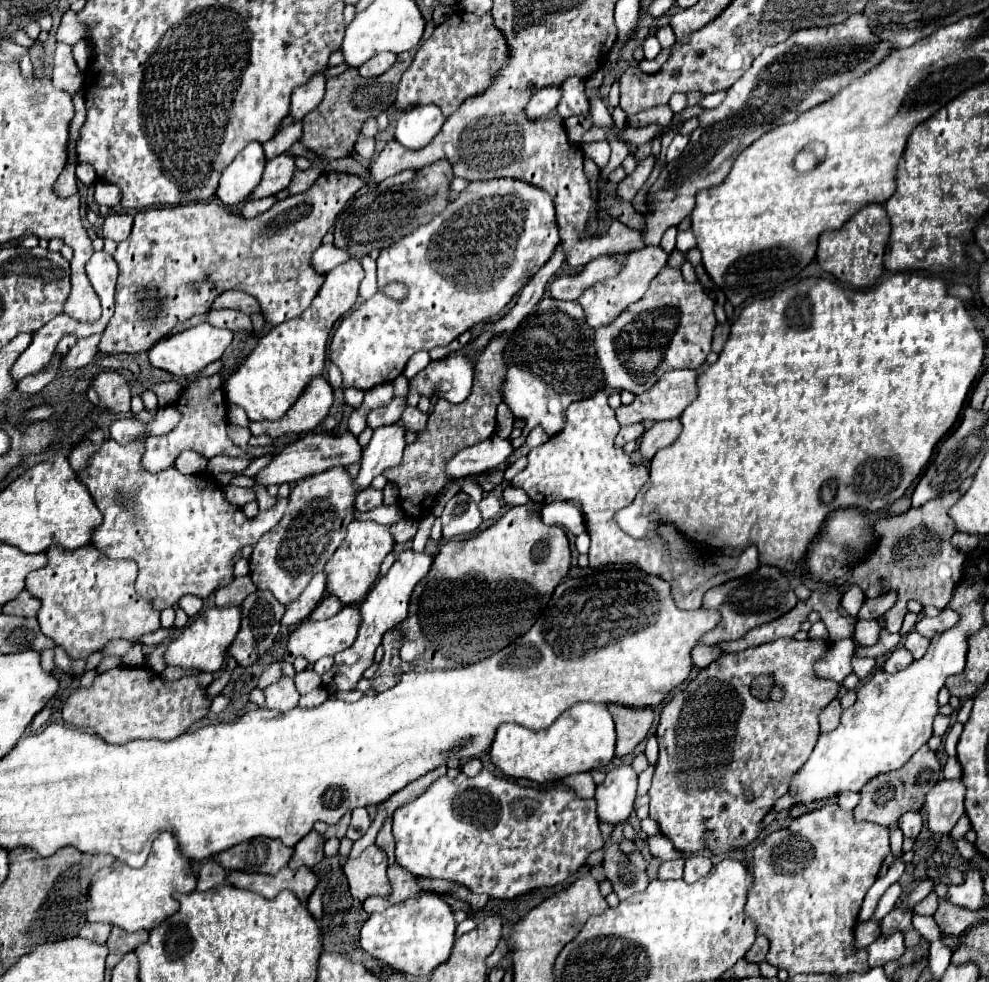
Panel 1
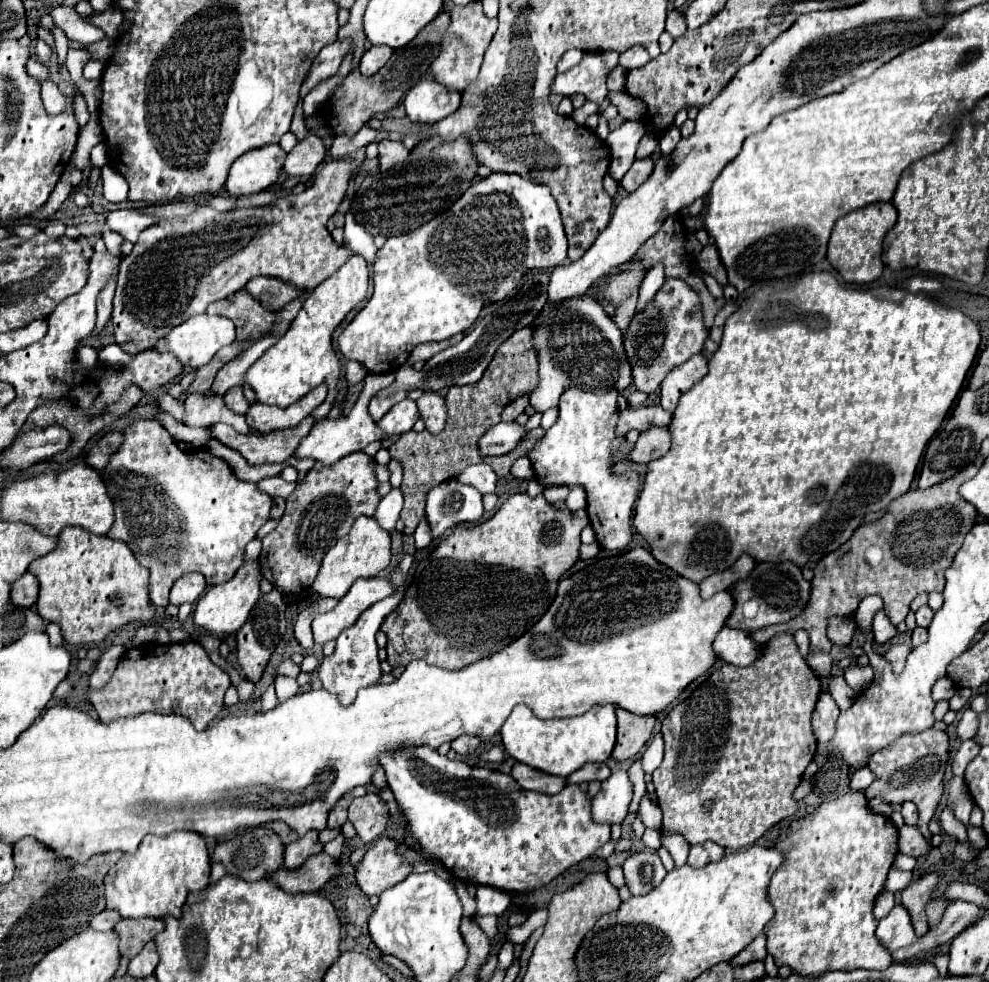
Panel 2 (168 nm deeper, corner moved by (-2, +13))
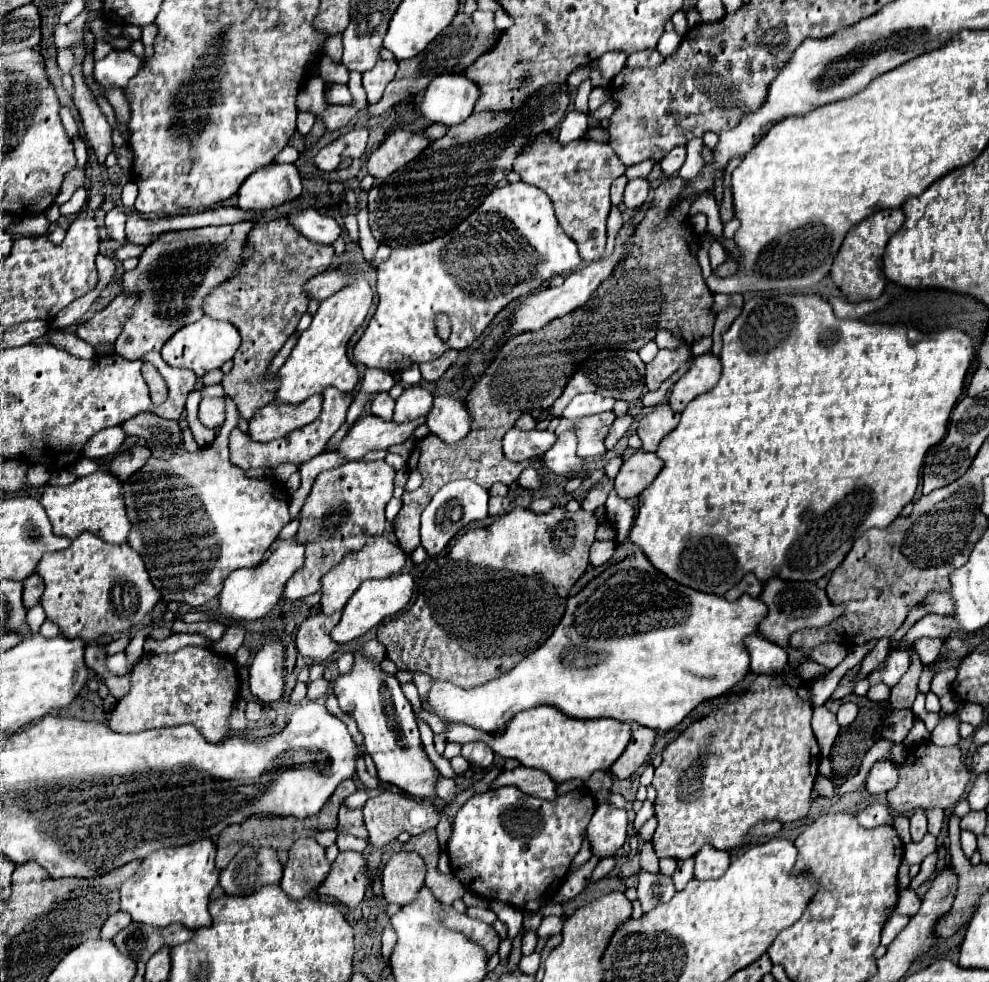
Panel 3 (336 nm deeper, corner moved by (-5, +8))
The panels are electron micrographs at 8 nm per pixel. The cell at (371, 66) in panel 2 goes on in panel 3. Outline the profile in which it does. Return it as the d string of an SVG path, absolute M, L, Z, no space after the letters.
M380 60L372 70L364 72L364 88L368 94L368 104L380 102L384 88L388 82L392 82L396 70L398 70L396 60Z

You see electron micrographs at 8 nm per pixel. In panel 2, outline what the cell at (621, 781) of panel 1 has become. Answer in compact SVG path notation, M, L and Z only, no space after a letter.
M625 769L613 771L601 781L599 793L593 797L593 819L597 823L621 823L633 799L633 783Z

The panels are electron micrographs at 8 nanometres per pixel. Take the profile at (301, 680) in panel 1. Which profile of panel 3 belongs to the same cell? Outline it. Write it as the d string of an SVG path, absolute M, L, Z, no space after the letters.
M320 678L320 680L314 680L308 684L308 698L310 700L318 700L322 696L326 696L330 692L330 682Z

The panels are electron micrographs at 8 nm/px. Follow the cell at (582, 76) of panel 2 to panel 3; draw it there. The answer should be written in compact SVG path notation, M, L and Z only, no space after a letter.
M612 50L612 52L606 52L604 56L598 58L600 72L604 76L602 88L608 88L608 82L626 66L626 58L628 58L628 54L624 50Z

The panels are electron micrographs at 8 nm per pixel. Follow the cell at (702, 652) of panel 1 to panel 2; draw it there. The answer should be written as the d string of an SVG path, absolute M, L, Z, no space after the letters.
M723 627L713 641L715 655L725 663L733 663L739 667L753 663L757 659L757 649L759 645L751 641L751 635L747 631L731 627Z

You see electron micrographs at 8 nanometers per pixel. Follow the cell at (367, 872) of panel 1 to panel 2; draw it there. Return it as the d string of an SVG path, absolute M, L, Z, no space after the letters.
M379 837L369 845L365 857L355 867L357 885L365 895L379 895L411 873L411 863L403 861L395 849L397 843L387 837Z

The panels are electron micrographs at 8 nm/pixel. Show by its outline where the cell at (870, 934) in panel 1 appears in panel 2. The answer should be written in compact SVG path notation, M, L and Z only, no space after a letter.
M883 891L879 897L877 897L877 903L875 903L875 909L873 909L873 915L875 915L875 919L879 921L879 919L883 919L883 917L887 917L887 913L893 909L893 893L889 893L889 891Z

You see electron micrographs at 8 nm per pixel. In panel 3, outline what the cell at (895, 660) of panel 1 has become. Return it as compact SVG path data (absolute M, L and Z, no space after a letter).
M896 648L884 658L884 662L878 664L878 668L874 672L870 672L870 686L882 682L888 688L892 688L900 682L900 678L908 672L908 668L910 668L908 652Z

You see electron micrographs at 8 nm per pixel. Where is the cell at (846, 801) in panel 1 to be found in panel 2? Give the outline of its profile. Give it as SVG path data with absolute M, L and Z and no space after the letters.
M861 767L851 777L851 789L853 791L863 791L871 785L871 781L873 781L873 773L867 767Z

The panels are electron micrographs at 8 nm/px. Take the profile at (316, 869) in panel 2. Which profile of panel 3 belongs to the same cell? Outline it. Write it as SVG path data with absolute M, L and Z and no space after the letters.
M340 852L332 864L330 876L318 892L332 896L346 906L358 906L368 886L368 860L360 852Z

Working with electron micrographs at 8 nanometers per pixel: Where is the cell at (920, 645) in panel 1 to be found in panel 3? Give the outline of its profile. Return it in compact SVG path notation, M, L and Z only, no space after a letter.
M918 638L916 642L914 642L914 650L918 652L918 656L920 656L920 660L922 660L922 664L932 664L936 658L938 658L938 654L940 654L940 648L942 648L942 640L940 638Z

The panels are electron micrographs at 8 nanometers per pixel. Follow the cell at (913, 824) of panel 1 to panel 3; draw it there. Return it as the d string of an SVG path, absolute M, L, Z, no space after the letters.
M918 810L912 818L910 818L910 834L912 834L912 842L920 842L926 834L926 816L922 810Z

